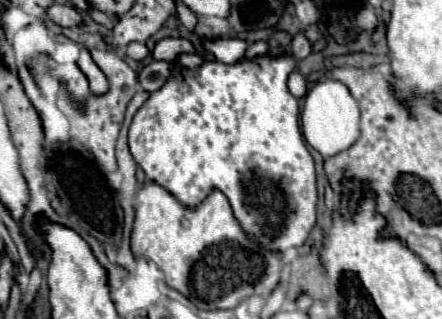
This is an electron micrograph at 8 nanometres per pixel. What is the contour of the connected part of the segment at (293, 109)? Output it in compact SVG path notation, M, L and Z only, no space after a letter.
M300 32L292 40L290 54L284 54L284 56L268 56L266 54L266 56L256 56L252 60L240 60L240 62L236 62L232 66L222 64L218 60L206 60L206 64L202 64L196 70L188 70L188 68L176 66L172 70L172 76L166 80L166 84L158 92L152 92L152 96L136 112L136 116L132 120L132 126L130 126L130 136L128 136L130 152L134 156L134 160L140 164L140 168L146 172L146 178L158 182L162 188L166 188L170 194L174 194L184 206L192 206L192 208L198 206L210 194L212 188L220 188L228 196L228 200L232 204L232 210L234 210L234 216L238 218L238 222L244 228L244 232L248 236L252 236L252 238L256 238L258 244L262 244L264 248L282 250L282 252L286 252L288 248L302 246L306 242L306 238L310 236L312 226L316 224L316 202L318 202L316 170L314 170L314 160L312 160L310 152L306 150L304 136L300 132L300 124L298 124L300 122L300 106L298 106L298 100L288 92L286 80L288 80L288 74L292 70L296 70L298 62L304 60L310 52L312 52L312 46L310 46L308 38Z

